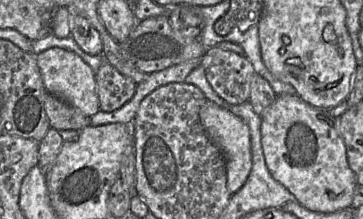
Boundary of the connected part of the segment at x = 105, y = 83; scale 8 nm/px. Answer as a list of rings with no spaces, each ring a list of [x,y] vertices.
[[[104,61],[95,73],[100,110],[113,112],[132,99],[137,84]]]

